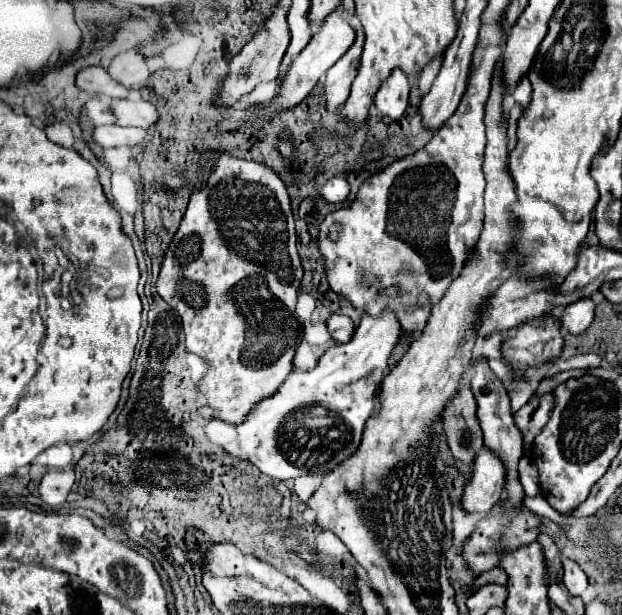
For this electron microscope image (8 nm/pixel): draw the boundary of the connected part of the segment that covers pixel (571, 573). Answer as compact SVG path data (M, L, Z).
M562 559L562 567L564 567L564 585L568 587L568 591L572 595L582 595L584 589L588 587L588 579L586 579L586 573L578 567L576 561L572 559Z

